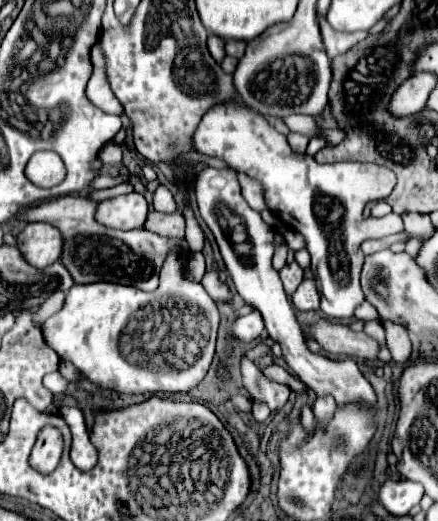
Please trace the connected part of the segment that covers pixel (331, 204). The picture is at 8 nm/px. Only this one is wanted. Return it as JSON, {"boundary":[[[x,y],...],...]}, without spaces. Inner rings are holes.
{"boundary":[[[215,106],[209,110],[195,136],[193,148],[207,156],[221,158],[229,168],[247,174],[261,182],[267,208],[287,218],[287,224],[303,234],[311,254],[311,270],[321,296],[321,310],[327,318],[351,318],[353,310],[365,300],[359,274],[363,260],[359,260],[359,246],[367,238],[385,238],[403,230],[401,216],[363,218],[363,208],[371,200],[383,200],[395,186],[391,170],[367,162],[337,162],[319,164],[309,154],[297,154],[287,144],[285,136],[255,110],[243,106]]]}

